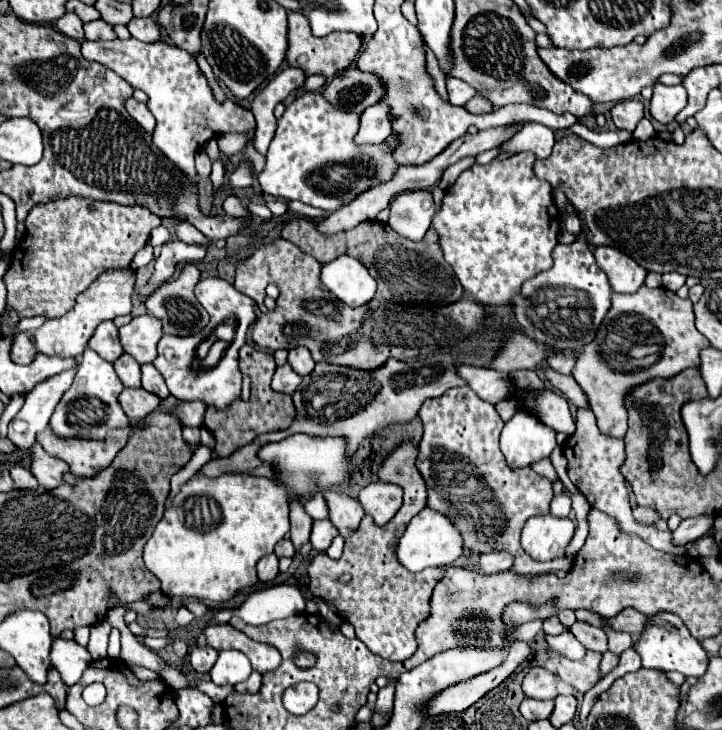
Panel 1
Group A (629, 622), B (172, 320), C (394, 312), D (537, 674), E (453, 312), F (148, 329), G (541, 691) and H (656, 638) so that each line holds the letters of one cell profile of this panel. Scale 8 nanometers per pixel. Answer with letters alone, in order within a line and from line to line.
A
B
C E
D G
F
H

